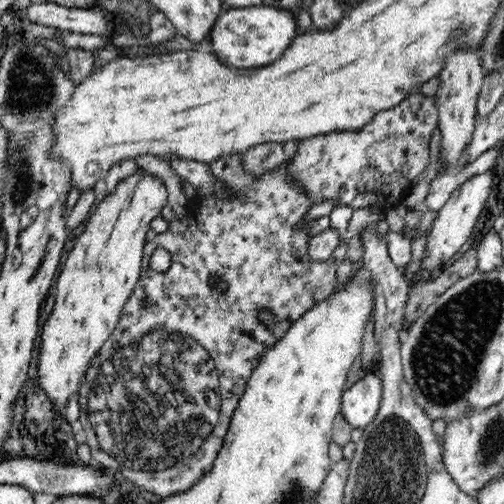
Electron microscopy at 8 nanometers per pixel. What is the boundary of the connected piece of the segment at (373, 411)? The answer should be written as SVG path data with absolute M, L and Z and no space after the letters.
M368 372L344 392L340 404L344 419L348 419L354 428L368 426L376 418L382 394L383 386L378 373Z

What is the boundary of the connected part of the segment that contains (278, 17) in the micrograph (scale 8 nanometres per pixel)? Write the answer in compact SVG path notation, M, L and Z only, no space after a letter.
M274 6L231 7L224 11L210 32L207 49L224 63L238 68L263 67L278 60L299 35L294 10Z

